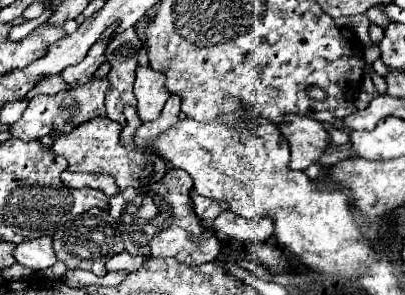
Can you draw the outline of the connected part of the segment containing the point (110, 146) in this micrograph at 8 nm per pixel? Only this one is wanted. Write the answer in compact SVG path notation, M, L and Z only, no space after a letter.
M97 118L97 120L89 120L85 124L81 124L79 128L75 128L69 136L59 136L55 138L53 144L53 152L57 152L59 156L67 158L69 162L69 170L71 172L87 172L87 174L109 174L115 178L117 186L121 190L125 188L141 188L145 184L157 184L163 180L163 176L167 174L167 164L165 160L161 160L159 156L141 152L141 150L133 150L133 148L125 148L119 140L121 134L121 124L109 120L109 118Z

